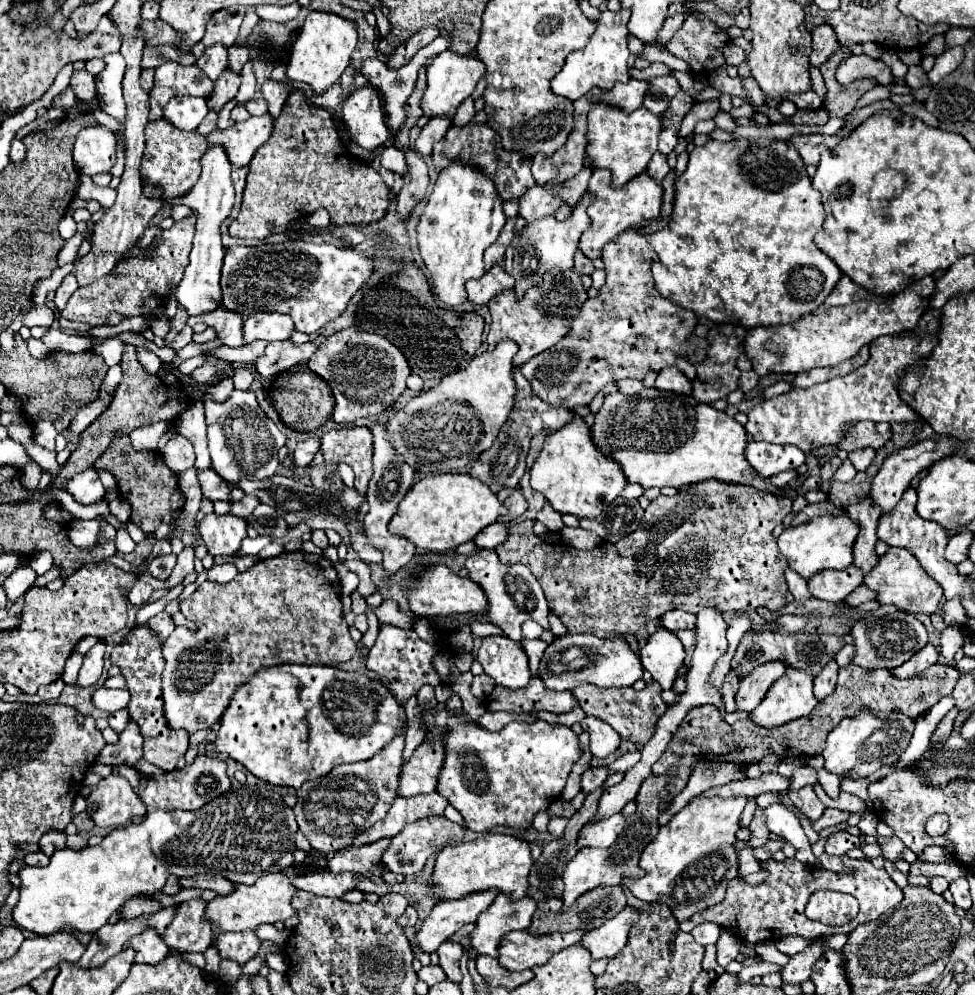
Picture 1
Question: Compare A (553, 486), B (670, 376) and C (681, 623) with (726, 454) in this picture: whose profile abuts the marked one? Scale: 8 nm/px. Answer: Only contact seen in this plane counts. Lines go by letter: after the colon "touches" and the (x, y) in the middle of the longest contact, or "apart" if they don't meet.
A: touches (607, 457)
B: touches (672, 392)
C: apart

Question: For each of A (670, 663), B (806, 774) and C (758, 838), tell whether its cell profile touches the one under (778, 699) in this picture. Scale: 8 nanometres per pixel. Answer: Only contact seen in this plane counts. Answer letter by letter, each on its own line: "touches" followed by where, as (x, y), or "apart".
A: apart
B: apart
C: apart

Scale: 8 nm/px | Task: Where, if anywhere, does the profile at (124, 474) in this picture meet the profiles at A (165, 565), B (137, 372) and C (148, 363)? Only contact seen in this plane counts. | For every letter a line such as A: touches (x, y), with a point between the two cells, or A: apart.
A: apart
B: touches (109, 444)
C: apart

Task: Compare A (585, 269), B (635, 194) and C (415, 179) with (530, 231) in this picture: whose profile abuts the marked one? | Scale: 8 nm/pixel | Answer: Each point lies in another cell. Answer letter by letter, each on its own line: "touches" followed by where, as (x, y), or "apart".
A: touches (573, 259)
B: touches (588, 217)
C: apart

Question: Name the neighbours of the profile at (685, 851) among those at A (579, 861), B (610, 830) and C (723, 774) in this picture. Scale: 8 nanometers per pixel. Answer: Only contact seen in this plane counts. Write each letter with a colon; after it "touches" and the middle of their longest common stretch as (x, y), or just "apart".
A: touches (648, 843)
B: apart
C: touches (680, 810)

